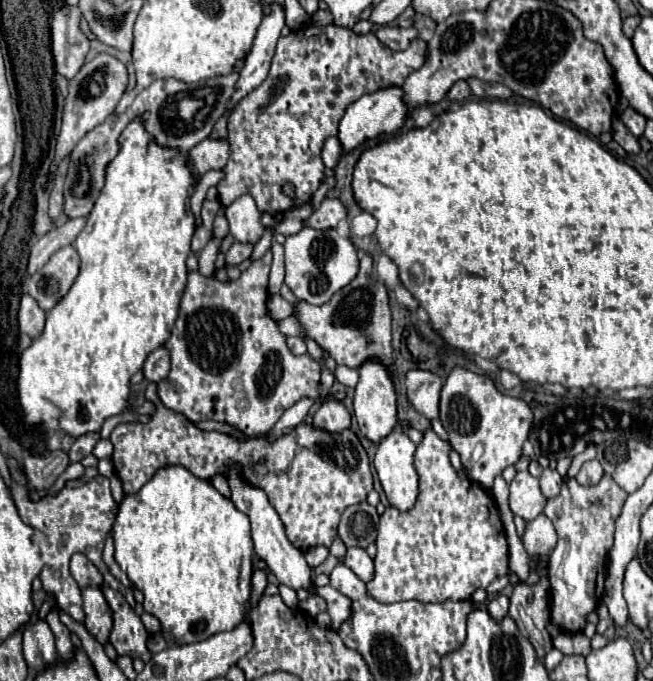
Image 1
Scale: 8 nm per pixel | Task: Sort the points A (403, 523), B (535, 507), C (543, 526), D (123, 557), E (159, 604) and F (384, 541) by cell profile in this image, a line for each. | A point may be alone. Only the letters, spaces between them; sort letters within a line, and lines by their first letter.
A F
B
C
D E

